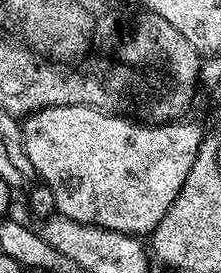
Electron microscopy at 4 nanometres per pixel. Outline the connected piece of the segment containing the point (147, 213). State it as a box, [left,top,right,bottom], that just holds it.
[22,106,203,236]

